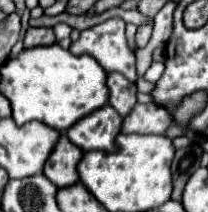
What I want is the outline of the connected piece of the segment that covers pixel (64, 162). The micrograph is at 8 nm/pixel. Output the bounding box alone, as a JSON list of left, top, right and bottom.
[44,133,82,187]

